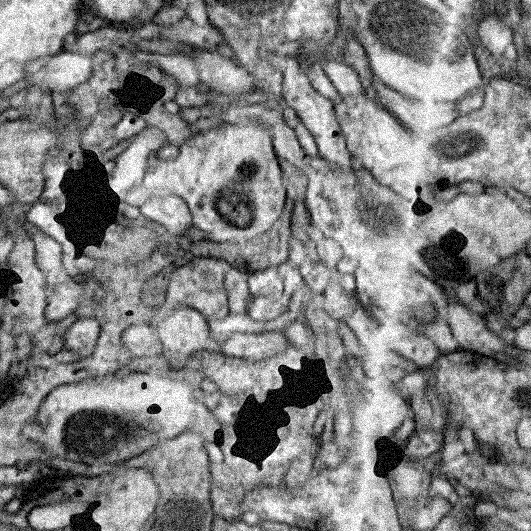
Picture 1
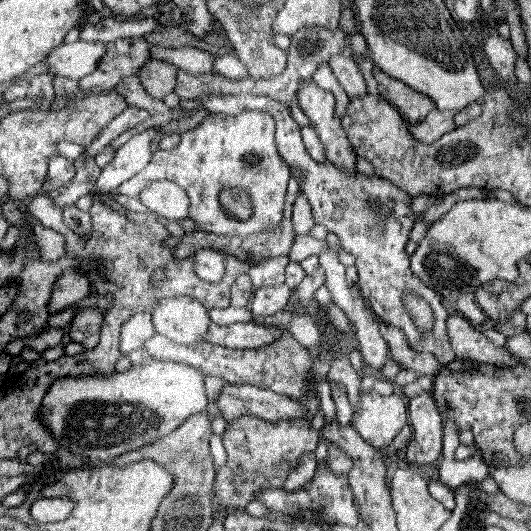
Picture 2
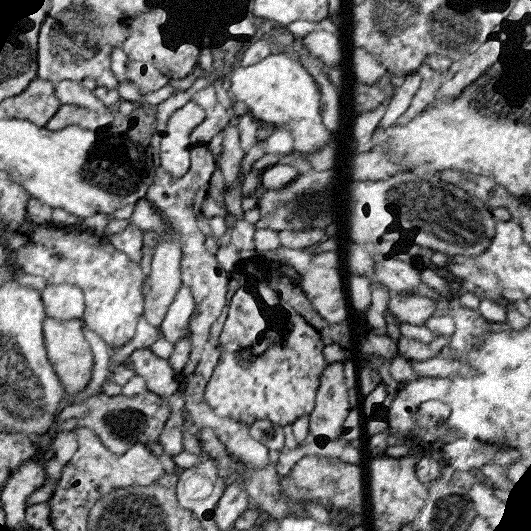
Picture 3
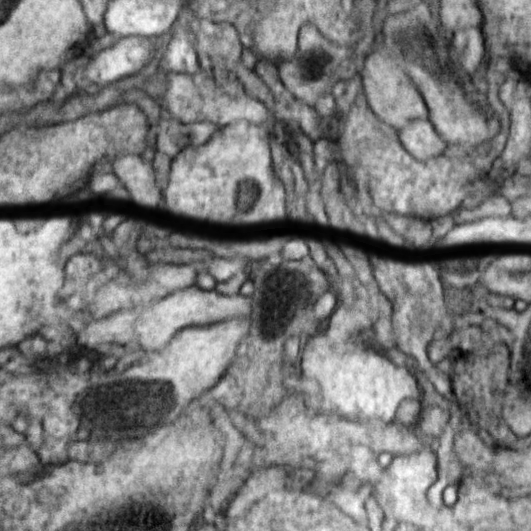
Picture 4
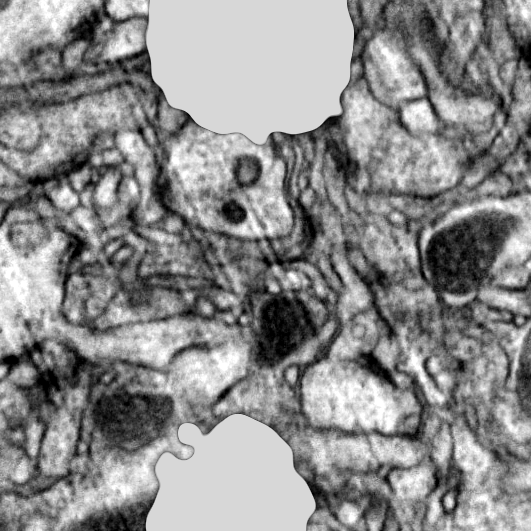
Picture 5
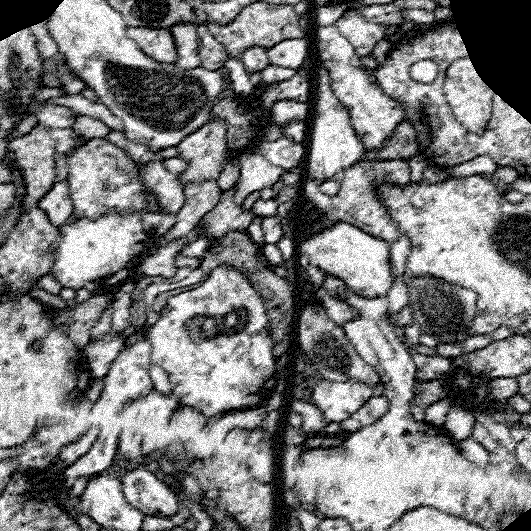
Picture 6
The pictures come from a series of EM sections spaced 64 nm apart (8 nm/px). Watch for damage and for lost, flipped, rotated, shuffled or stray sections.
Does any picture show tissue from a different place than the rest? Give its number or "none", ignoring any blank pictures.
none

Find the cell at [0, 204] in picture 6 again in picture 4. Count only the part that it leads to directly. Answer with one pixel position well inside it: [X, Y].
[469, 44]

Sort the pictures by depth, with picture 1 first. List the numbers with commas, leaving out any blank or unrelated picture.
1, 2, 3, 4, 5, 6

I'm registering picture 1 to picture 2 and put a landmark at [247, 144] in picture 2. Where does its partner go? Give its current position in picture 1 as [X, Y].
[246, 152]

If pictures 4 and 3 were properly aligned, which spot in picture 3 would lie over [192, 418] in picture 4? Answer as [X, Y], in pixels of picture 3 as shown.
[383, 166]

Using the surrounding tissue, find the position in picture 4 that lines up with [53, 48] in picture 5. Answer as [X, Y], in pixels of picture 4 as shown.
[52, 65]

